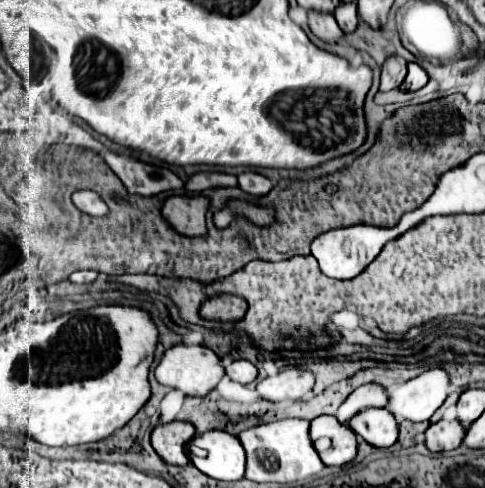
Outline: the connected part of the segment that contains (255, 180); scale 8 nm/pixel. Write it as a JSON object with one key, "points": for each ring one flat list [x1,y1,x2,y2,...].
{"points":[[242,172,238,174,238,186,248,192,248,194,254,194,254,196,262,196,266,192,270,192,270,188,274,186,272,180,268,180,266,176,262,174,256,174,256,172]]}

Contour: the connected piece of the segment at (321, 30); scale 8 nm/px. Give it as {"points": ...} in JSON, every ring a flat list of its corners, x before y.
{"points":[[310,10,308,22,310,22,310,30,322,42,340,42,344,38,344,32,340,30,340,26,332,14,318,14,318,12]]}

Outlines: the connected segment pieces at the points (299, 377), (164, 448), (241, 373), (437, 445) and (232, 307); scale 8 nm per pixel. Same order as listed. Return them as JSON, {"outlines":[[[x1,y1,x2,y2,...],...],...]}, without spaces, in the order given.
{"outlines":[[[286,368,276,376,268,376,258,384,258,394,266,400,280,402,280,400,300,400,308,396,314,388,314,374,310,370]],[[172,420,168,424,160,424,152,430,152,446,164,462,174,466,186,466,190,460,186,458,186,442,196,434,190,422]],[[232,360,226,364,226,374,240,384,250,384,258,376,258,368,248,360]],[[440,420,426,430,426,446,430,448,430,452,454,450,462,444,464,436,466,436,466,426,462,422]],[[214,296,206,300,200,308,200,314,206,320,222,320,222,322,228,322,228,320,236,322,242,318,244,312,246,312,246,302,234,296]]]}

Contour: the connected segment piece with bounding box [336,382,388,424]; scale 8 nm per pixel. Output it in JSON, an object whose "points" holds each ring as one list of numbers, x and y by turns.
{"points":[[370,382,370,384,362,384,360,388,356,388,348,398,346,402,338,408,336,416,342,424,348,424,348,420,362,408,366,406,378,406,378,408,386,408,388,406,388,394,386,390,376,384,376,382]]}

